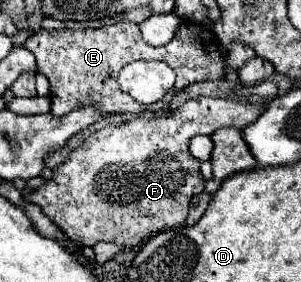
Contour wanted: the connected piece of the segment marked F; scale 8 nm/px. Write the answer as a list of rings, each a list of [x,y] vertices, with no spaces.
[[[195,98],[195,100],[189,100],[185,102],[183,106],[179,106],[171,116],[165,116],[165,118],[137,118],[137,120],[131,120],[131,122],[125,122],[125,124],[117,124],[117,126],[105,126],[103,130],[91,134],[79,148],[75,148],[71,154],[69,154],[69,160],[65,164],[61,164],[55,172],[53,172],[53,178],[47,180],[37,192],[33,194],[25,194],[25,200],[41,206],[41,210],[77,244],[77,246],[95,246],[97,242],[117,242],[121,246],[141,246],[143,242],[147,242],[147,238],[153,238],[155,234],[161,234],[165,230],[171,230],[175,226],[181,226],[185,224],[187,220],[187,210],[189,210],[189,202],[195,194],[203,192],[203,186],[205,186],[205,178],[203,174],[199,172],[199,160],[195,160],[191,154],[189,154],[189,140],[197,134],[206,134],[211,136],[213,130],[217,130],[217,126],[237,126],[239,130],[251,122],[255,122],[259,118],[259,114],[263,112],[263,102],[245,102],[245,100],[237,100],[237,98]]]

